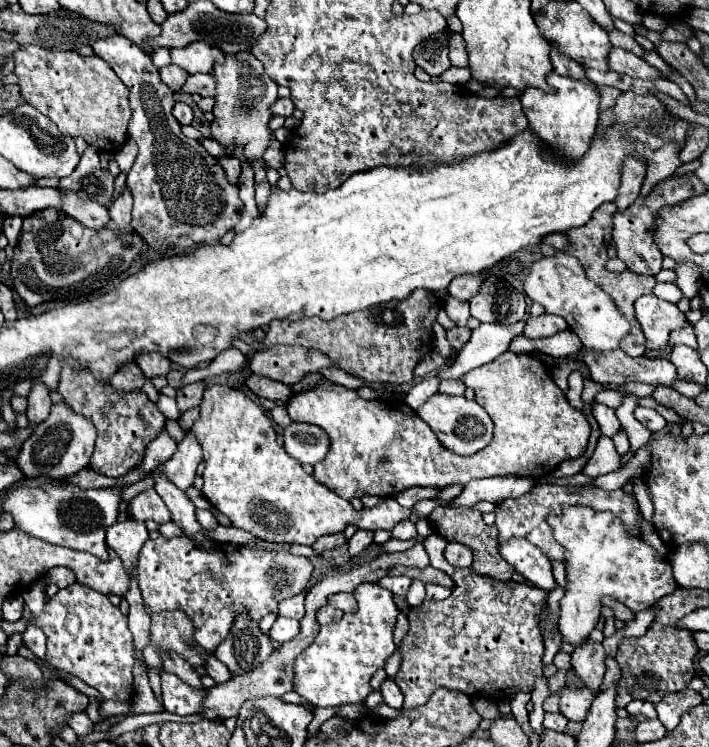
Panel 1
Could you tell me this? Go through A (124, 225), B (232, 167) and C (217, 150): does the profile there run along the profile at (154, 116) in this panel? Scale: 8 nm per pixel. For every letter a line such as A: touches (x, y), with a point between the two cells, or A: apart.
A: touches (132, 207)
B: touches (225, 172)
C: touches (206, 149)

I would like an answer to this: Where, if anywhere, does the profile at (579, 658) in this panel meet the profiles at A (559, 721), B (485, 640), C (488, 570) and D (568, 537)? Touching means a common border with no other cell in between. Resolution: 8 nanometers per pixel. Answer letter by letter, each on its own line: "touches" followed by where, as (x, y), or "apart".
A: apart
B: apart
C: apart
D: touches (582, 643)

